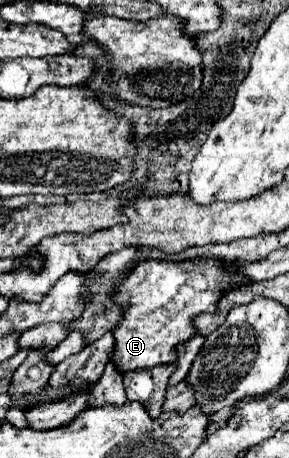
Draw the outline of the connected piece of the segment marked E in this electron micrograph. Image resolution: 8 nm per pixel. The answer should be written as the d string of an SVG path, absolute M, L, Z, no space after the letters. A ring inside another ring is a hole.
M184 260L184 262L140 262L122 280L114 294L114 304L124 306L122 322L112 330L114 352L110 362L118 372L134 368L152 368L176 362L176 344L196 334L192 318L202 312L214 312L222 292L242 280L236 270L226 270L218 260Z

